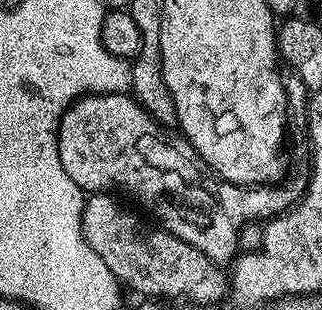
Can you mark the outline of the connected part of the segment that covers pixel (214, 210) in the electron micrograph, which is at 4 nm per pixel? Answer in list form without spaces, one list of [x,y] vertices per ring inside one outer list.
[[[125,92],[92,93],[71,101],[62,114],[58,154],[68,179],[87,194],[117,191],[135,197],[152,216],[162,220],[161,228],[225,266],[239,252],[238,232],[242,225],[257,217],[269,219],[285,213],[287,202],[282,202],[278,187],[243,187],[211,175],[190,142],[170,133],[153,121],[133,96]]]

